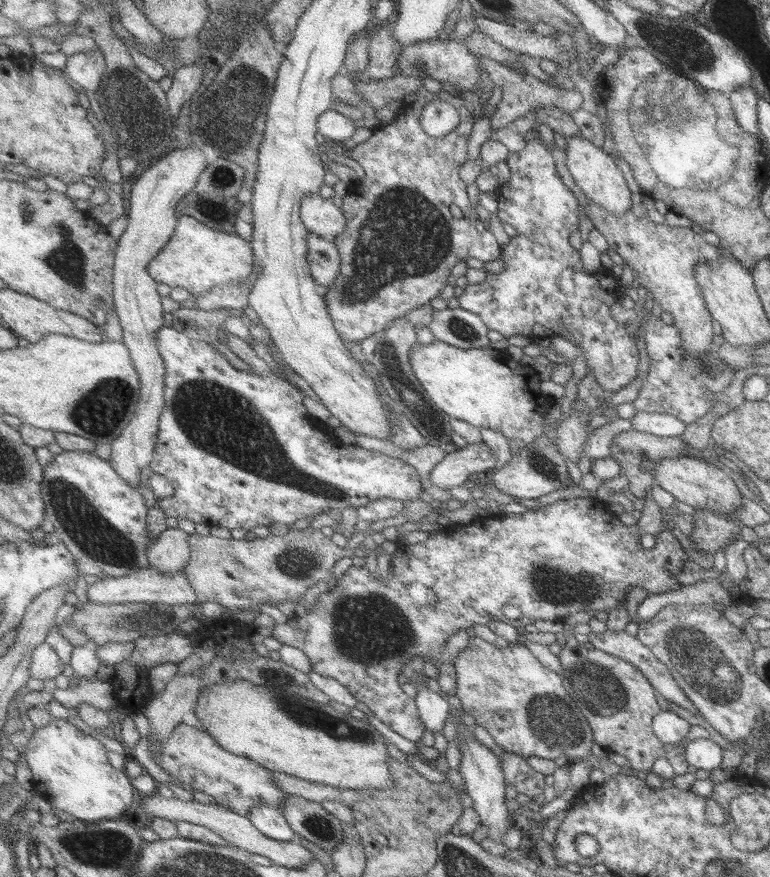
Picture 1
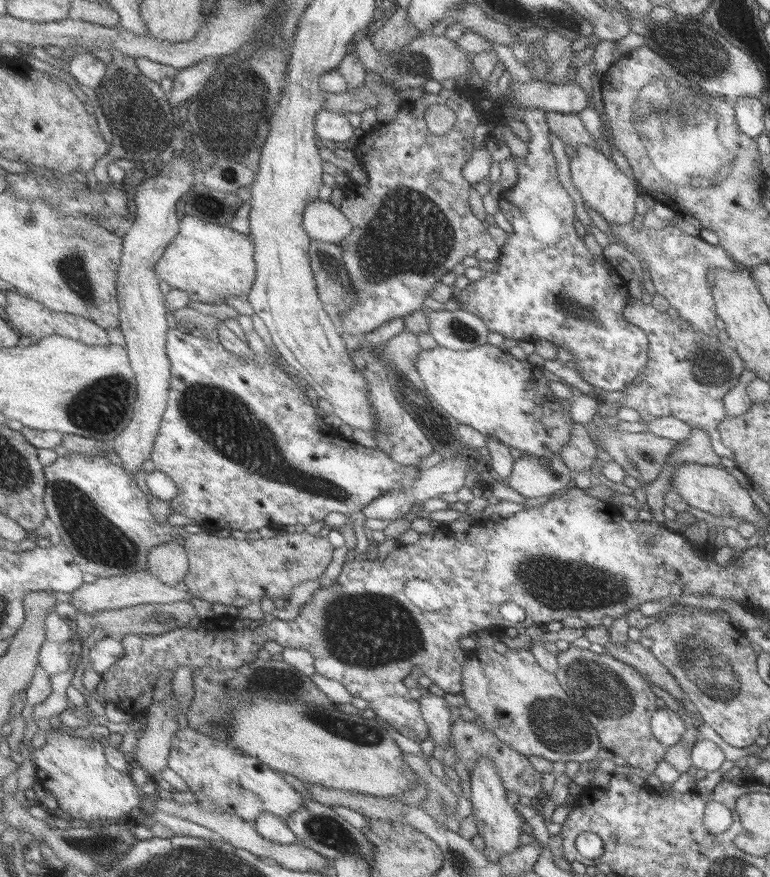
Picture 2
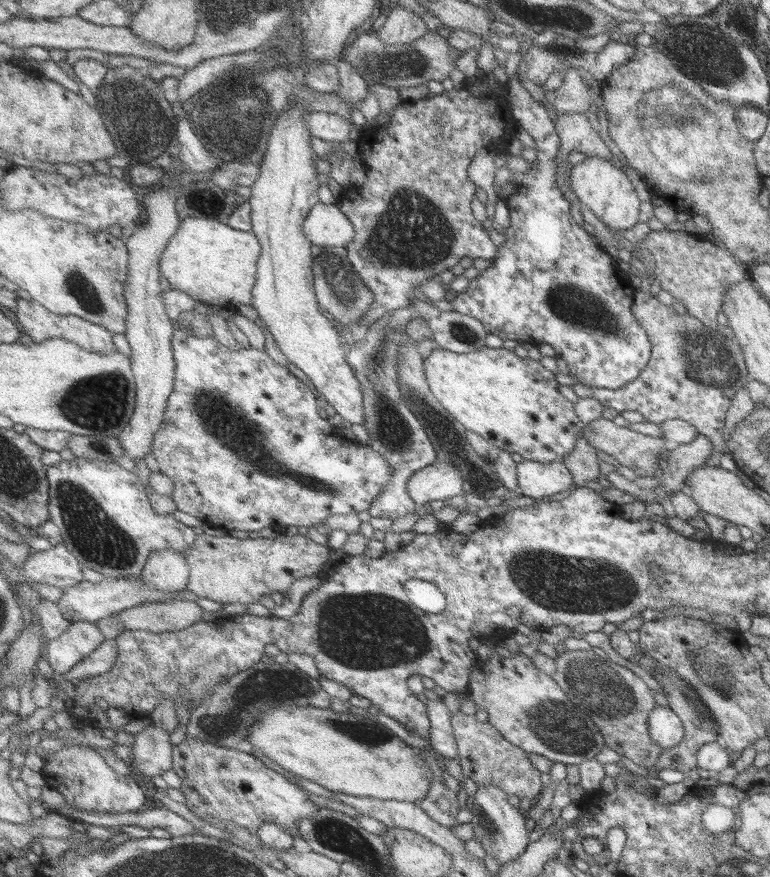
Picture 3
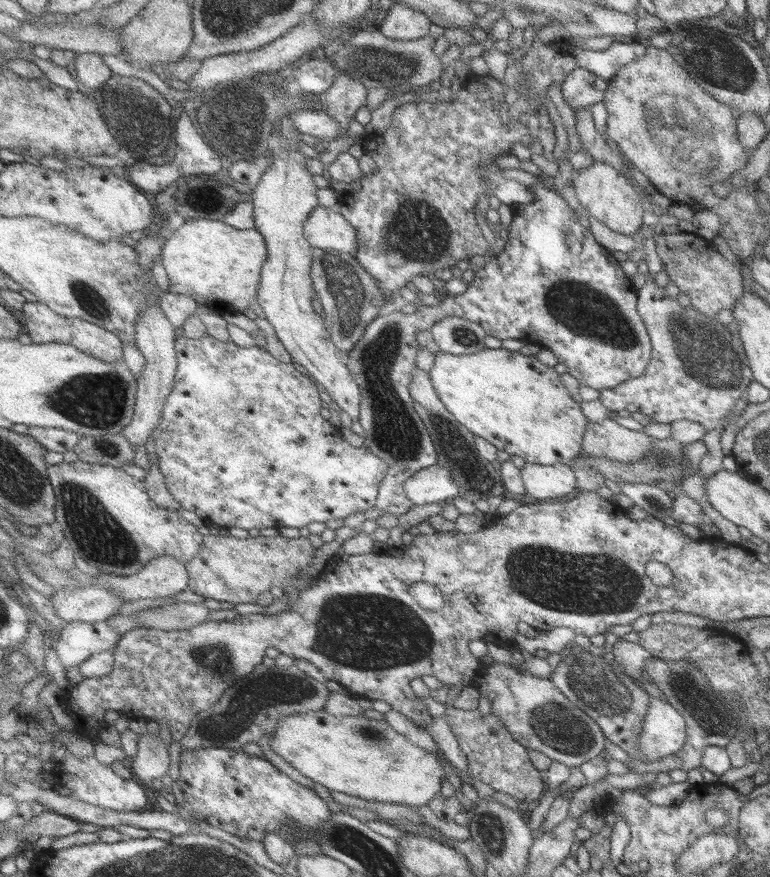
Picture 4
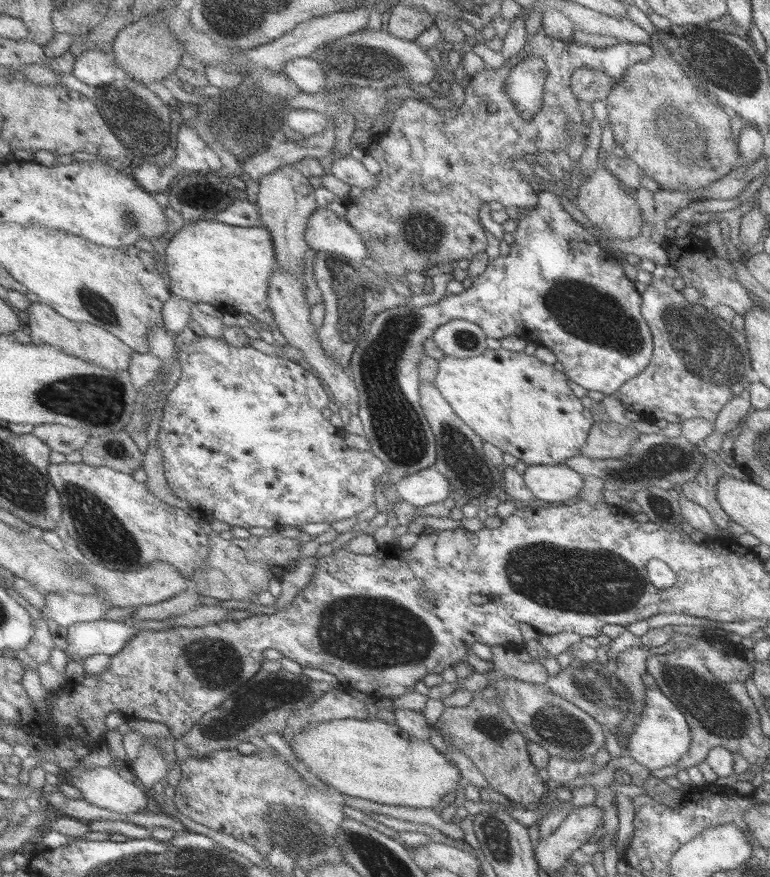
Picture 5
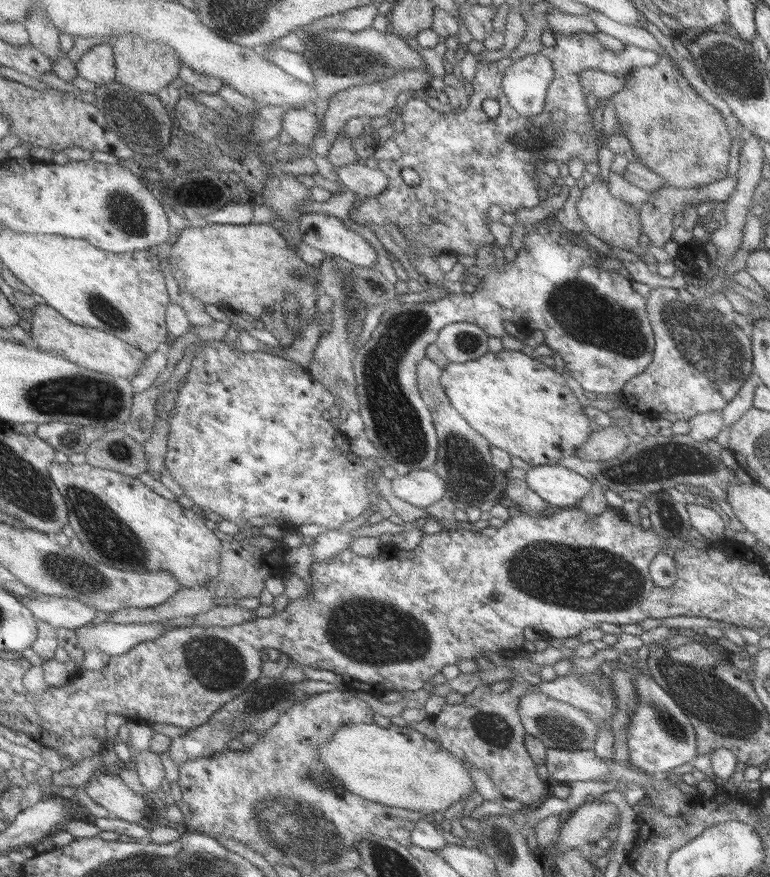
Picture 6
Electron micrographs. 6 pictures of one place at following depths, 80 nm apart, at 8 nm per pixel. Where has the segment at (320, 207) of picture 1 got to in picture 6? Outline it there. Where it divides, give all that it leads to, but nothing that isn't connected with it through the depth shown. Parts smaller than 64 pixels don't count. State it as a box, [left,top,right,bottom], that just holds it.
[298,213,379,268]

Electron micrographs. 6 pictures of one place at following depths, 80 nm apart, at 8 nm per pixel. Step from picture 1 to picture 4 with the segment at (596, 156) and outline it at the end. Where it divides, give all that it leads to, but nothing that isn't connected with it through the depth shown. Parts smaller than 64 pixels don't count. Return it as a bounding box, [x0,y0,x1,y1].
[572,162,642,236]

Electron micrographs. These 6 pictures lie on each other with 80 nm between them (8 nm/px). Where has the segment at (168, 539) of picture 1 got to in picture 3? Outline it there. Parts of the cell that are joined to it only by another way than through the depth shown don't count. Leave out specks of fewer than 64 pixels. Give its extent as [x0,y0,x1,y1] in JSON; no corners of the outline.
[140,551,190,594]

